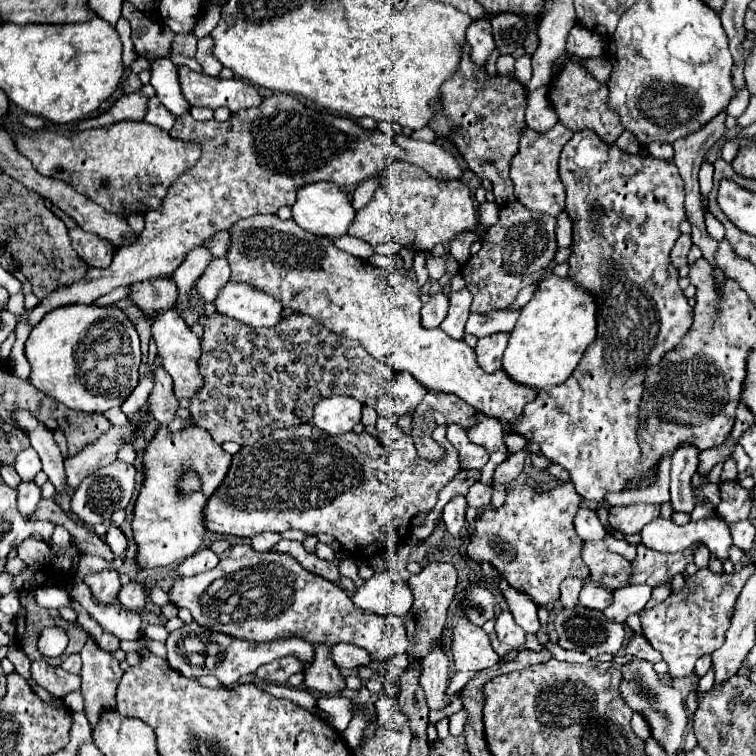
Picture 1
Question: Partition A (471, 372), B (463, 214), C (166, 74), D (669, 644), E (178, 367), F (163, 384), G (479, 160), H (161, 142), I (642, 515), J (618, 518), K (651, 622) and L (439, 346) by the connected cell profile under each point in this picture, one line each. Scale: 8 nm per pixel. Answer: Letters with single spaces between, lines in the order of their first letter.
A L
B
C
D K
E
F
G
H
I J

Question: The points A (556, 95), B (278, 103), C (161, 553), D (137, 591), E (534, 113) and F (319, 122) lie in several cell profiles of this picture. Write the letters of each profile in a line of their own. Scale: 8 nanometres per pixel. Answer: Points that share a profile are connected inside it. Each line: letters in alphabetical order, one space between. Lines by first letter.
A
B F
C
D
E

